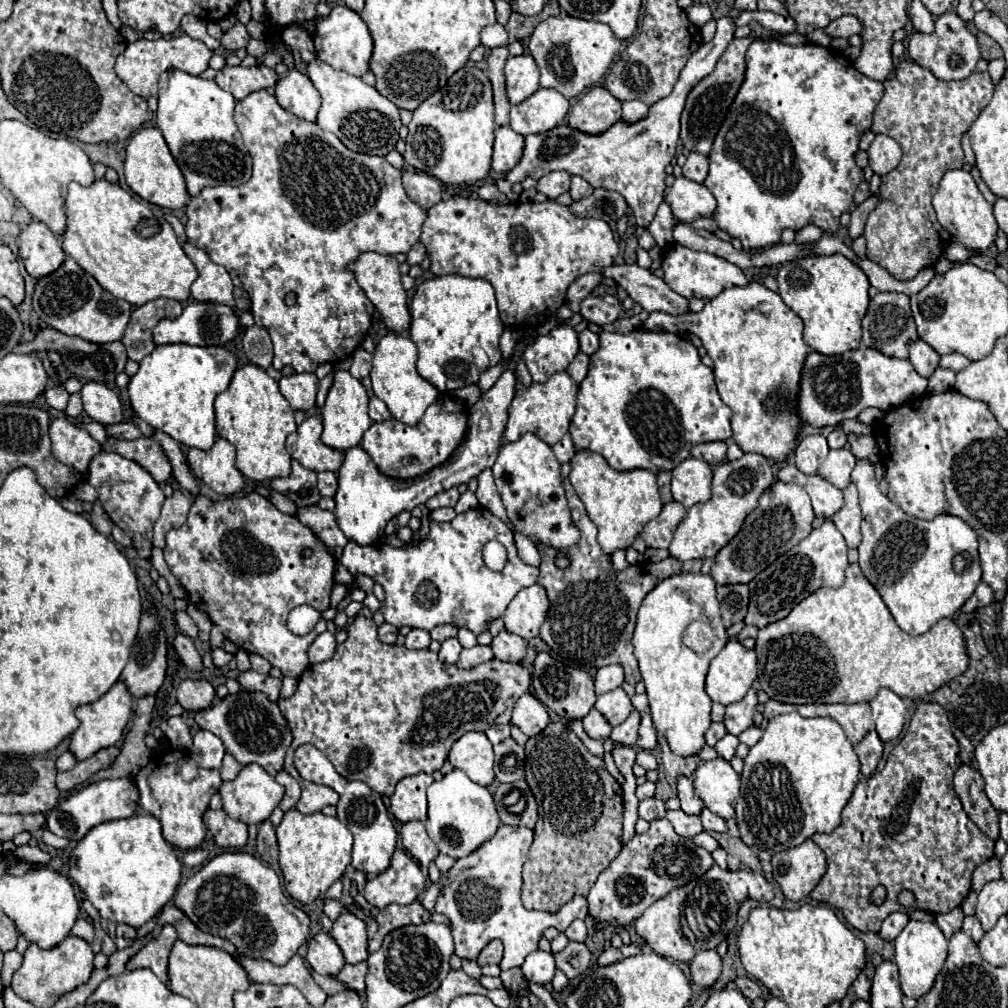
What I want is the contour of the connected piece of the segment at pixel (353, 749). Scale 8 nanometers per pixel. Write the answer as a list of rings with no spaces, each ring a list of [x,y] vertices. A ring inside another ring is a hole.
[[[356,617],[356,621],[348,623],[346,629],[348,629],[348,639],[346,639],[342,645],[336,647],[334,657],[328,659],[328,661],[324,661],[324,663],[310,665],[310,667],[302,673],[302,677],[298,679],[298,689],[296,689],[296,693],[294,693],[292,697],[288,697],[288,699],[278,699],[278,707],[280,707],[282,715],[286,717],[288,727],[290,727],[290,731],[292,731],[292,737],[294,737],[294,739],[292,739],[292,745],[290,745],[288,751],[286,751],[284,771],[290,773],[290,775],[300,783],[300,787],[302,787],[302,797],[300,797],[296,809],[298,809],[300,813],[306,813],[306,815],[308,815],[308,813],[318,813],[318,811],[320,811],[322,807],[326,807],[328,803],[330,803],[330,805],[336,805],[338,797],[336,797],[336,791],[334,791],[334,789],[322,787],[322,785],[316,785],[316,783],[310,783],[310,781],[304,781],[304,779],[298,775],[292,757],[294,757],[294,751],[296,751],[300,745],[304,745],[304,743],[314,745],[316,749],[320,749],[320,751],[328,757],[330,763],[334,763],[334,767],[336,767],[336,771],[338,771],[340,775],[344,775],[344,777],[348,777],[348,779],[360,779],[360,781],[368,783],[372,791],[390,797],[390,795],[394,793],[394,787],[396,787],[396,783],[398,783],[400,779],[410,777],[410,775],[418,775],[418,773],[434,773],[434,771],[442,769],[442,765],[444,765],[444,761],[448,759],[448,753],[450,753],[450,749],[452,749],[452,743],[458,741],[464,733],[468,733],[468,731],[484,731],[484,723],[488,723],[488,725],[492,725],[492,723],[510,723],[510,715],[512,715],[512,709],[514,709],[516,701],[518,701],[524,693],[528,693],[528,689],[530,689],[530,671],[528,671],[528,667],[522,665],[522,663],[508,663],[508,661],[500,661],[500,659],[490,659],[490,661],[480,663],[480,665],[476,665],[476,667],[472,667],[472,669],[458,669],[456,665],[444,665],[444,663],[440,663],[438,657],[436,657],[436,653],[432,653],[430,649],[410,651],[410,649],[400,647],[400,645],[384,645],[384,643],[380,643],[380,641],[378,641],[378,627],[374,625],[374,621],[368,621],[368,619],[364,619],[364,617],[360,617],[360,619]]]

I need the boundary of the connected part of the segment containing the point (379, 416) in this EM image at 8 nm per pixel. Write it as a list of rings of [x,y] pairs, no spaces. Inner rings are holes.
[[[370,397],[368,411],[370,411],[370,419],[372,419],[372,421],[386,421],[386,419],[390,419],[388,407],[386,407],[378,397]]]

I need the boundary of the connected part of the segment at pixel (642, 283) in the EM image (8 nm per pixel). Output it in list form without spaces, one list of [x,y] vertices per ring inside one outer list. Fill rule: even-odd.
[[[610,265],[602,269],[602,275],[614,279],[636,303],[644,307],[644,311],[661,311],[668,315],[682,315],[688,312],[688,299],[680,297],[668,285],[652,275],[648,269],[632,265]]]

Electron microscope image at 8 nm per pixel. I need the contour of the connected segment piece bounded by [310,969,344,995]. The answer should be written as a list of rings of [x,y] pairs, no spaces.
[[[310,969],[310,973],[312,973],[314,981],[316,981],[328,995],[334,995],[334,993],[338,993],[340,989],[344,989],[344,985],[342,985],[340,981],[336,981],[334,977],[322,977],[322,975],[316,975],[312,969]]]

